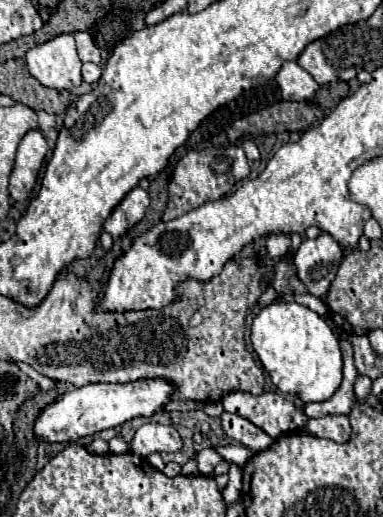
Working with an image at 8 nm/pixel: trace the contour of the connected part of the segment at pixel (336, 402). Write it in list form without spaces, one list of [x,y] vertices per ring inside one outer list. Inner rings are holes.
[[[346,334],[342,338],[342,342],[340,342],[340,348],[342,348],[342,354],[344,354],[344,380],[342,380],[338,392],[330,400],[318,402],[318,404],[304,404],[302,410],[304,410],[304,414],[308,418],[318,418],[318,416],[326,416],[326,414],[348,414],[352,404],[356,402],[352,386],[354,386],[354,380],[356,380],[358,372],[354,368],[352,346],[350,346]]]

